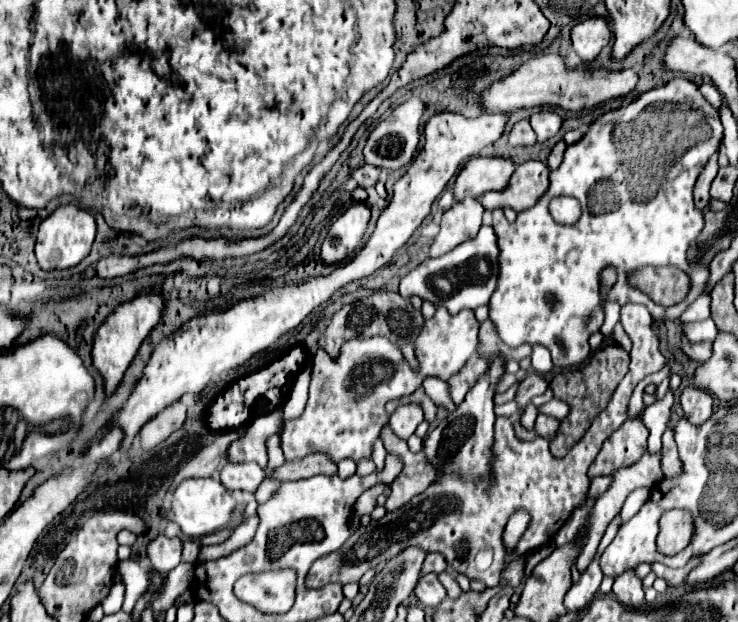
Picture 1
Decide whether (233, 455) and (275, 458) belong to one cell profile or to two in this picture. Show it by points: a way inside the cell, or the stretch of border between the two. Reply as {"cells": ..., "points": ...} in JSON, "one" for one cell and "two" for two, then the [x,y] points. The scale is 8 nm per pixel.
{"cells":"two","points":[[266,469],[268,463],[268,438],[270,436],[273,436],[274,434],[279,433]]}

